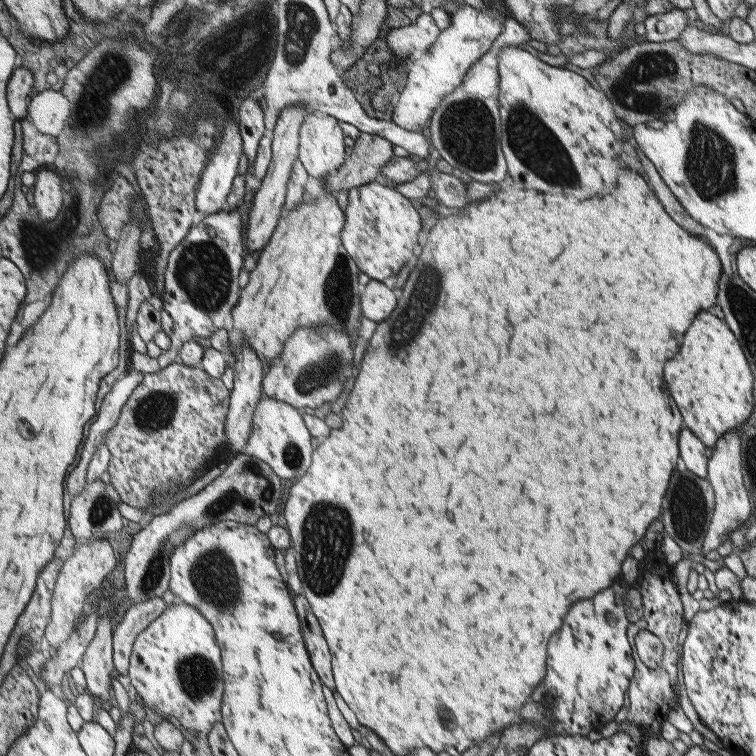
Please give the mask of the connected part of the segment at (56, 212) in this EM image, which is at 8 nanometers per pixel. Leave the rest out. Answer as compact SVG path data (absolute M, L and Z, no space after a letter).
M47 169L37 174L35 204L39 208L39 214L46 220L57 219L65 208L65 190L62 178L56 172Z

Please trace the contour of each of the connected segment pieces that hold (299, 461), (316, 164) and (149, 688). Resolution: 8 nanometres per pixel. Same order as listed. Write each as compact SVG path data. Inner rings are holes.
M263 393L254 411L254 429L249 444L242 453L267 462L282 478L300 478L309 470L312 462L312 435L302 419L300 410L281 400L268 398Z
M313 111L301 126L299 161L314 178L324 179L345 164L346 144L338 121L333 115L320 118Z
M177 601L176 603L173 603L170 606L167 606L164 609L164 612L156 618L156 620L153 620L150 623L150 626L148 628L145 628L134 641L134 646L132 649L131 659L130 659L130 680L132 686L136 688L137 695L142 698L145 706L147 708L152 708L154 713L160 715L163 720L171 720L174 721L178 726L183 726L188 730L188 732L191 732L192 734L198 734L201 737L205 735L208 737L209 732L212 730L212 727L217 722L222 722L223 720L223 712L222 712L222 706L223 706L223 700L222 700L222 694L224 694L224 678L222 678L222 656L223 650L220 650L220 647L218 646L217 640L215 639L215 632L213 629L213 626L194 608L193 606L190 606L189 604L184 604L183 602Z

